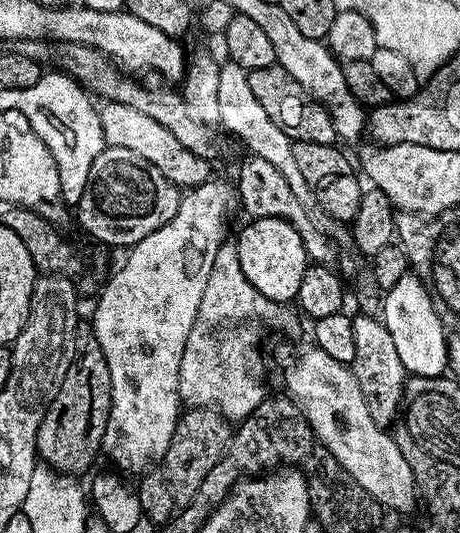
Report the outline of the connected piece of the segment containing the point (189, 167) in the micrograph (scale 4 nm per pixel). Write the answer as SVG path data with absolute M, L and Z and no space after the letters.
M103 101L98 106L99 118L101 119L101 131L103 140L110 147L125 147L125 151L133 151L145 159L145 163L153 163L169 183L179 186L180 190L195 189L201 183L205 183L212 176L212 166L204 157L193 155L189 147L179 142L173 134L161 123L156 123L149 115L136 111L125 103L113 103Z

